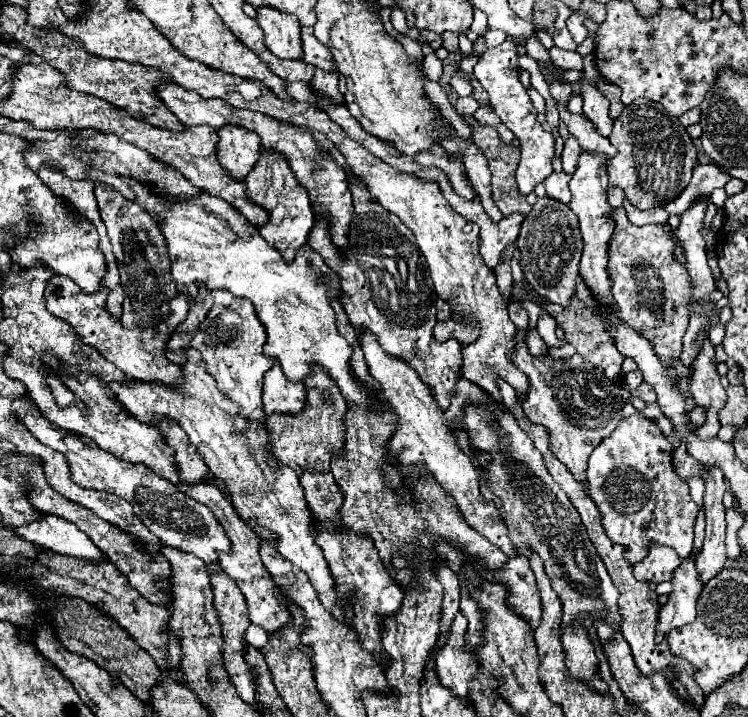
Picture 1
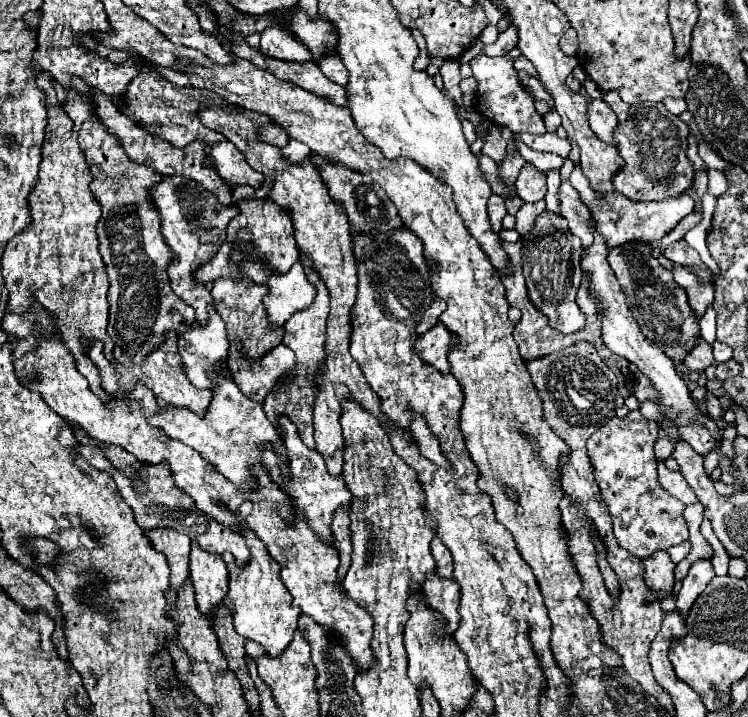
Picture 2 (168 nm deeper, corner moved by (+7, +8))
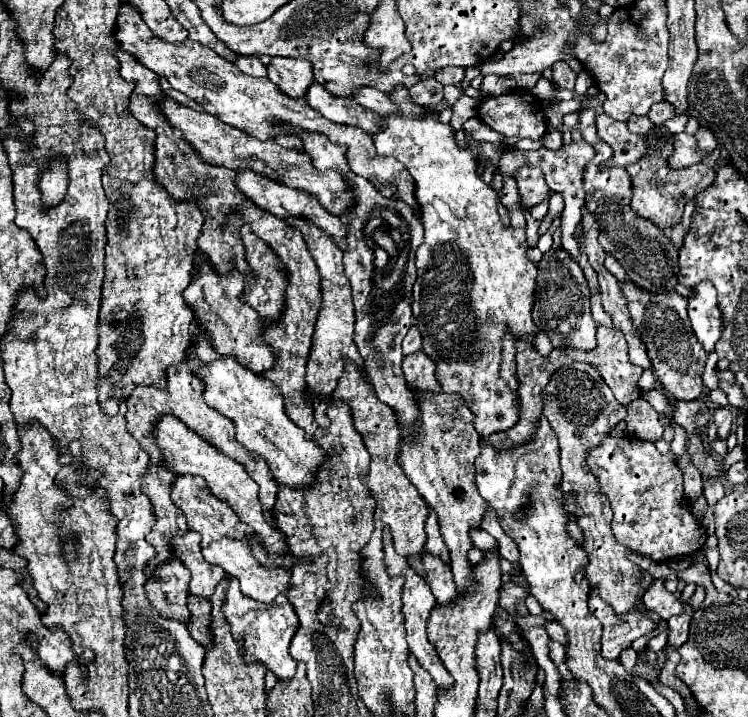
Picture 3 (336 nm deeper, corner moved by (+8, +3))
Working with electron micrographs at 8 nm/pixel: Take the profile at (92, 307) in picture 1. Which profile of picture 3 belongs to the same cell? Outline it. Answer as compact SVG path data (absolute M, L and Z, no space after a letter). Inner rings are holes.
M185 361L169 365L167 367L167 387L165 389L157 389L154 386L137 386L134 388L133 393L127 397L125 421L127 421L129 433L149 453L151 463L155 465L161 459L161 451L159 451L159 447L155 447L155 439L151 439L151 419L155 419L155 415L163 415L163 413L175 415L177 419L181 419L183 423L187 423L187 427L191 427L191 431L195 431L203 439L209 439L209 443L213 443L215 447L219 447L225 455L229 455L231 459L235 459L241 465L245 465L249 477L253 481L257 481L257 485L259 485L259 495L261 495L263 509L271 511L273 505L275 505L275 499L277 499L277 483L275 483L275 479L271 479L271 473L267 471L265 459L259 457L259 455L255 455L253 451L247 451L235 439L235 425L231 423L231 419L227 419L225 415L221 415L217 409L209 407L203 401L201 393L203 393L203 383L199 381L199 377L195 379L195 373L187 367Z

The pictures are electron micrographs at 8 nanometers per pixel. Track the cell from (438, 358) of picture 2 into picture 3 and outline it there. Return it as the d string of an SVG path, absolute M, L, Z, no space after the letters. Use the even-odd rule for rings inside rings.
M423 351L403 357L403 373L411 389L441 391L441 383L437 381L435 369L435 361L429 359Z

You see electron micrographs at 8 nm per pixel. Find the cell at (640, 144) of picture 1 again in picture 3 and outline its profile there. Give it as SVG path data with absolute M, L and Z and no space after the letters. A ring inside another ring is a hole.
M653 125L645 137L647 137L647 143L651 143L651 151L645 157L641 157L637 163L627 166L633 189L631 209L635 209L639 215L651 219L667 237L671 237L673 227L677 223L681 223L683 207L685 207L687 199L692 199L697 193L710 186L715 180L716 171L705 165L701 165L701 167L691 165L691 167L685 167L683 171L671 169L667 165L667 161L669 161L669 155L673 153L671 143L675 143L675 135L669 133L665 129L665 125Z

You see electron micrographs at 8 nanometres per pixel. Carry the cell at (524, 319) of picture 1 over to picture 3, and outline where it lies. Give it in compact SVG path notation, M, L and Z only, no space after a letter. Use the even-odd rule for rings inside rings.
M540 331L535 335L533 345L544 357L553 350L551 341L544 331Z

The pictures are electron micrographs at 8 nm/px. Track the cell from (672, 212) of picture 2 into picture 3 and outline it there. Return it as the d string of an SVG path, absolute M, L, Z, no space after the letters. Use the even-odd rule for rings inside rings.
M609 253L605 255L605 267L607 267L607 269L609 269L609 271L611 271L611 273L613 273L613 275L619 279L619 281L628 279L625 270L623 267L621 267L621 263L619 263L619 261L617 261L613 255L609 255Z

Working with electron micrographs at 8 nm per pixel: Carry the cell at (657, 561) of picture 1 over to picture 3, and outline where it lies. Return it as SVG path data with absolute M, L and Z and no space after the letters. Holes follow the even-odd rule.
M655 579L655 581L649 585L649 589L647 589L645 595L643 595L643 603L645 603L647 609L659 613L661 619L665 619L665 621L667 621L669 617L679 615L679 613L683 611L681 601L679 601L673 593L669 593L669 591L665 589L665 579Z

